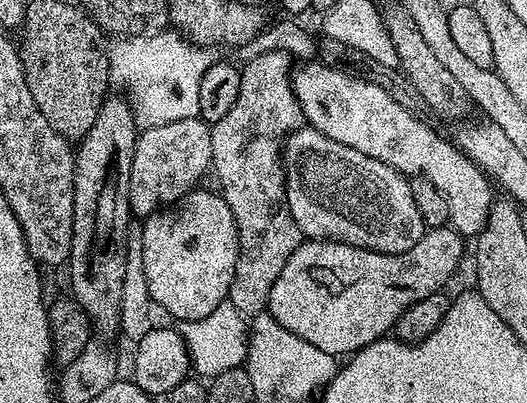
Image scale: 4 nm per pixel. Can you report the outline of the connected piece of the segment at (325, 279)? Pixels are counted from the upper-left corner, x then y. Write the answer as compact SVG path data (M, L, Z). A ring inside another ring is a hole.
M450 227L427 229L423 238L413 243L409 251L400 253L378 253L347 245L343 241L307 239L299 244L293 255L289 255L289 263L281 267L281 275L277 275L273 291L269 291L267 309L273 319L285 327L285 331L301 335L305 343L313 343L313 347L321 347L321 351L339 359L386 338L413 303L421 303L421 299L446 290L451 276L463 261L463 244L464 238Z

